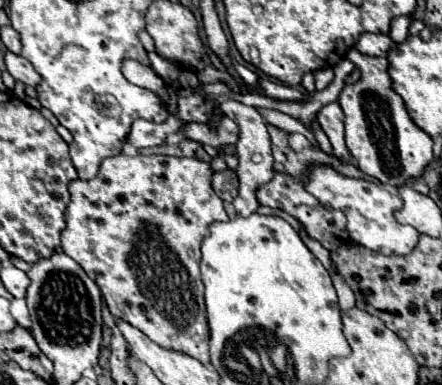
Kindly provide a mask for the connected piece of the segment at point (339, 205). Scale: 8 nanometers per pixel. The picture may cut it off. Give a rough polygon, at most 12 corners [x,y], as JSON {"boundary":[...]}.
{"boundary":[[314,166],[306,190],[346,214],[350,238],[406,256],[418,236],[376,182]]}

